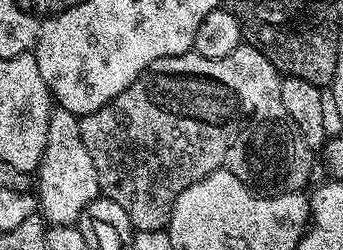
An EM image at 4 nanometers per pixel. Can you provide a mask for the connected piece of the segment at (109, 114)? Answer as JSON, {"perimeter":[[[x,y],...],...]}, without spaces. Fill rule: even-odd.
{"perimeter":[[[249,43],[239,45],[236,51],[232,51],[232,55],[228,55],[224,59],[204,59],[193,51],[184,55],[156,59],[127,89],[120,91],[120,95],[116,95],[116,99],[104,103],[104,107],[100,107],[100,111],[89,113],[78,122],[80,135],[84,139],[84,147],[88,147],[88,155],[92,155],[92,164],[96,167],[96,179],[101,196],[120,203],[120,207],[124,207],[128,219],[134,224],[135,230],[143,233],[144,231],[165,230],[170,224],[172,207],[176,203],[180,191],[192,187],[192,183],[204,179],[208,174],[216,172],[217,169],[227,169],[229,173],[240,178],[245,185],[266,195],[296,193],[305,190],[307,188],[306,180],[310,177],[310,168],[314,165],[314,157],[316,161],[316,153],[315,150],[308,147],[308,143],[304,143],[304,135],[300,135],[296,123],[292,123],[288,111],[284,111],[284,102],[280,99],[281,82],[282,77],[276,66]]]}

